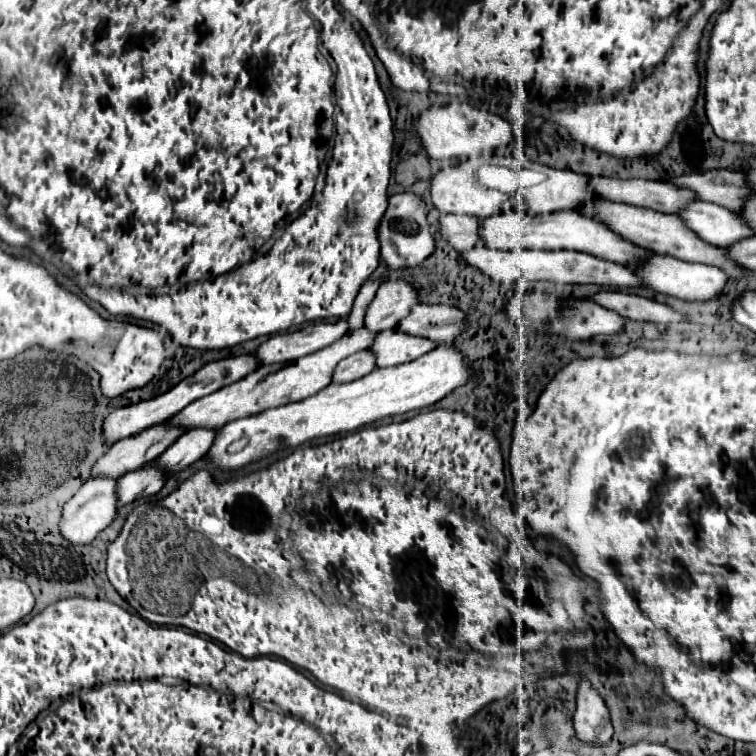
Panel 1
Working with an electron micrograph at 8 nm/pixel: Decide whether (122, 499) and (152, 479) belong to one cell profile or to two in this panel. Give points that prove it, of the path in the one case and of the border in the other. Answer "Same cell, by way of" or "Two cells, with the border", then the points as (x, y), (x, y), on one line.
Same cell, by way of (127, 492)

